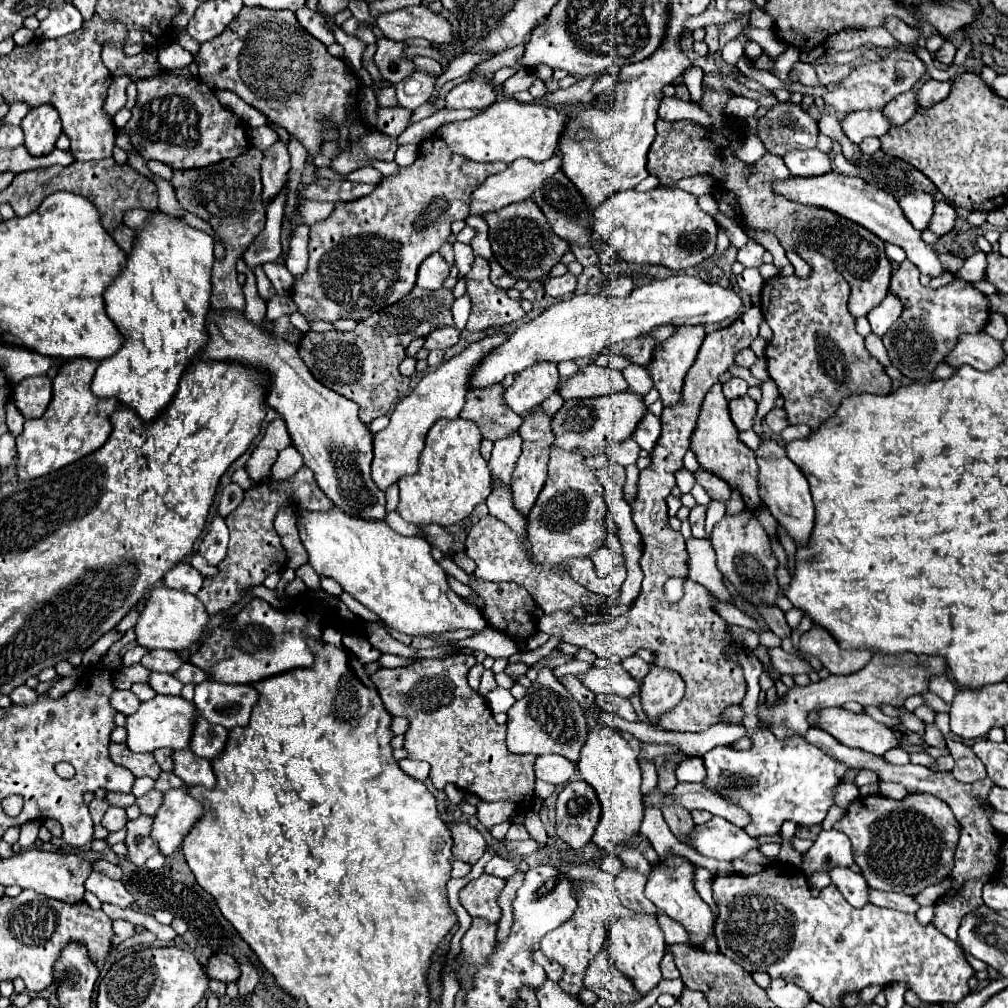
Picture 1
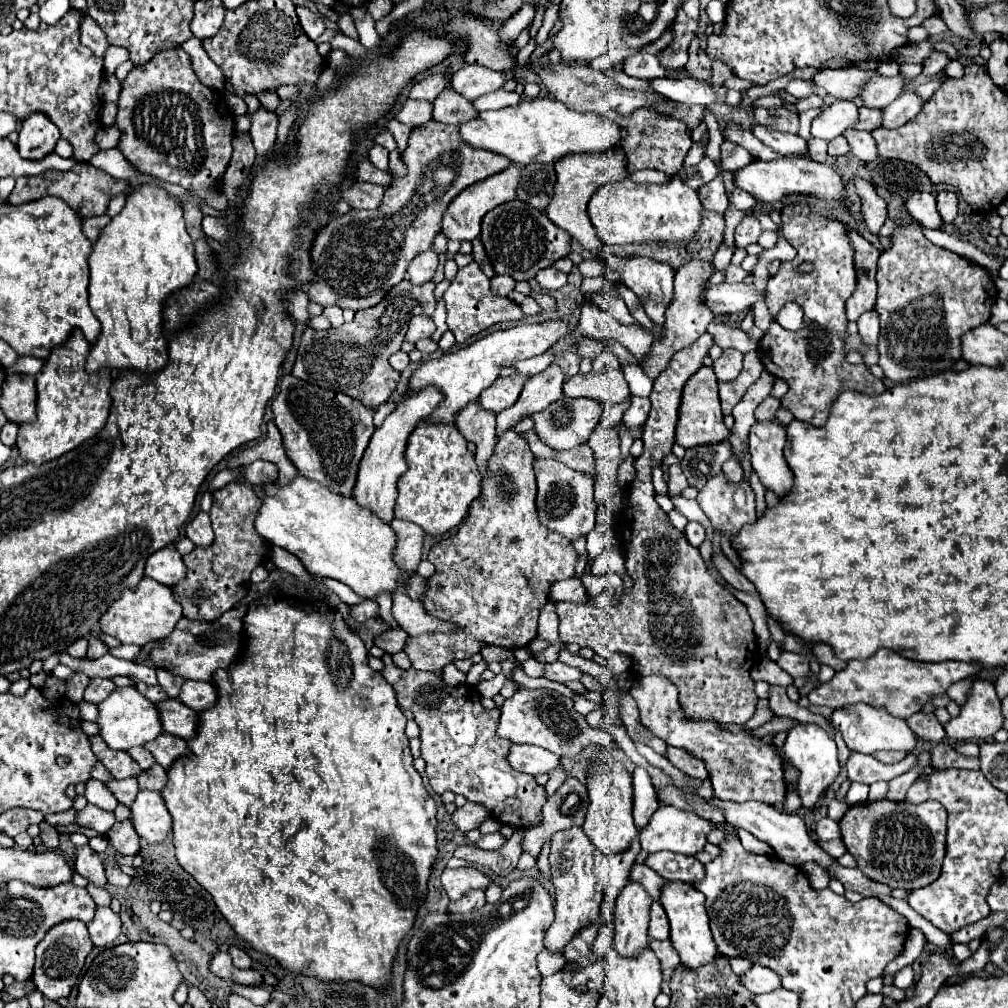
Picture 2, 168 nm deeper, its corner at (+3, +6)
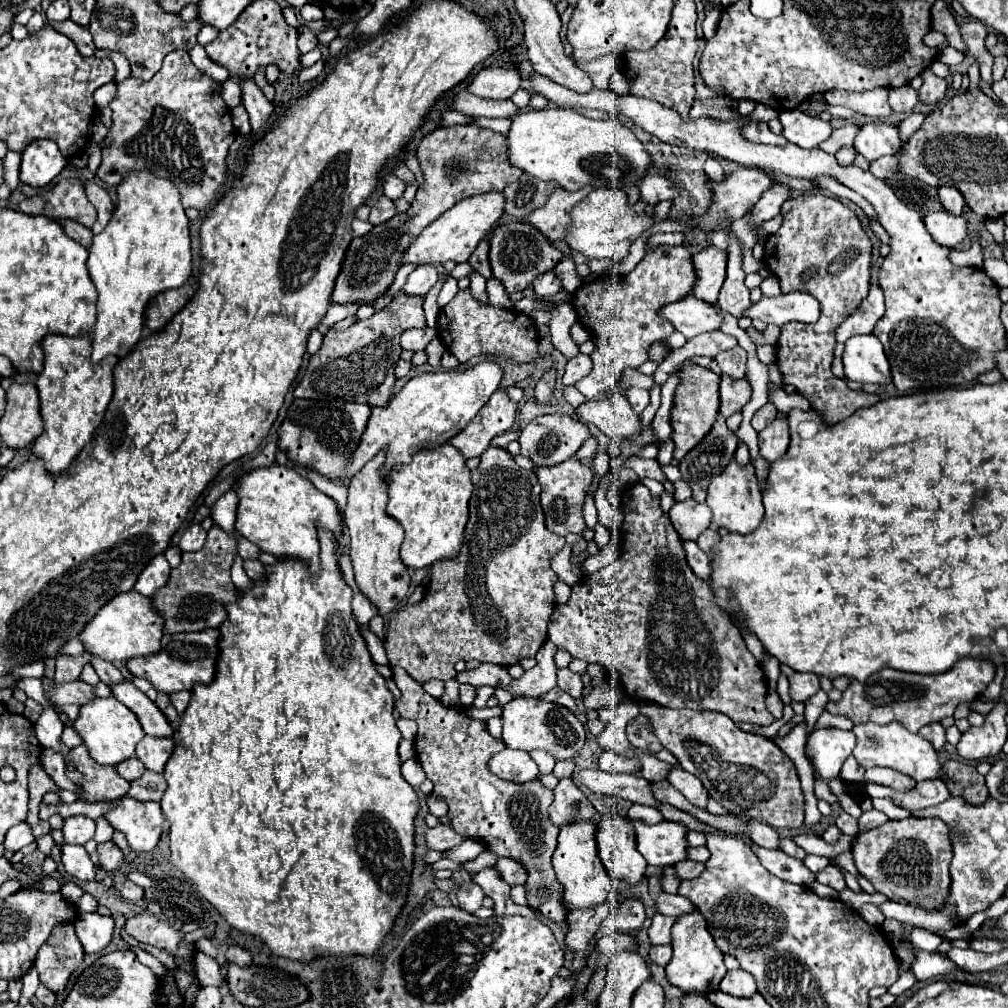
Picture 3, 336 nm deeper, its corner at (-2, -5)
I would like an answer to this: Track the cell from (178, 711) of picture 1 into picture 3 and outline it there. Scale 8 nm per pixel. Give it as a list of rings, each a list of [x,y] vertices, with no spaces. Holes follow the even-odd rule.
[[[114,697],[96,699],[80,707],[80,717],[72,725],[84,739],[84,745],[88,747],[92,759],[102,765],[118,765],[124,759],[134,757],[134,747],[146,737],[142,725],[138,723],[138,717],[124,703],[118,703],[118,699]]]

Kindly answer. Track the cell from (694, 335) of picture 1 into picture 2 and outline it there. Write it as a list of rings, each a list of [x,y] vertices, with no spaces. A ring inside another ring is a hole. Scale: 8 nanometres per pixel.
[[[689,260],[687,264],[683,264],[675,270],[675,298],[665,314],[665,318],[667,318],[665,320],[665,336],[651,346],[651,352],[649,352],[647,360],[643,362],[643,370],[649,378],[655,380],[657,374],[661,372],[661,368],[665,368],[665,364],[669,364],[673,354],[681,348],[687,348],[701,334],[705,334],[707,326],[715,318],[713,312],[709,312],[709,308],[705,306],[705,296],[703,296],[705,284],[709,282],[709,278],[713,274],[715,274],[715,266],[713,266],[713,262],[707,262],[707,260]]]

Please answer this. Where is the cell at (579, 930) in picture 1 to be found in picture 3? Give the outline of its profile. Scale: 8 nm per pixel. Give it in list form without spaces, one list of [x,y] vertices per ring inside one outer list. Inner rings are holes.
[[[578,821],[572,825],[566,825],[560,829],[558,835],[558,847],[552,855],[552,865],[556,871],[556,879],[564,887],[564,907],[566,911],[596,907],[610,899],[610,895],[616,891],[616,883],[606,875],[604,863],[598,857],[596,849],[596,823],[594,821]]]

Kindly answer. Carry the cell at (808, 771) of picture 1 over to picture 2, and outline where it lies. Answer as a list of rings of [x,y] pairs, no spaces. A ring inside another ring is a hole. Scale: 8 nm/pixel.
[[[797,724],[795,728],[789,730],[785,746],[779,748],[779,754],[783,762],[791,762],[795,768],[799,768],[799,784],[797,792],[803,800],[805,808],[813,808],[819,794],[833,784],[833,780],[839,776],[839,760],[837,760],[837,746],[835,740],[819,726],[815,724]]]

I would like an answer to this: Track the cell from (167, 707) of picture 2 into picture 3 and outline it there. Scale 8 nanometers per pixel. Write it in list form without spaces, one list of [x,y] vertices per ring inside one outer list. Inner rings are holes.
[[[122,681],[118,685],[110,685],[112,687],[112,695],[122,701],[128,709],[132,709],[142,725],[142,729],[146,731],[146,735],[154,735],[154,737],[174,737],[176,727],[170,725],[170,721],[166,719],[166,715],[156,707],[154,701],[150,701],[142,691],[138,691],[132,681]]]

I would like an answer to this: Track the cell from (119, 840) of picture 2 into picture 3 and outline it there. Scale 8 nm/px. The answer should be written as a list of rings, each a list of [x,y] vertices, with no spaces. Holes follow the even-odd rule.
[[[114,841],[100,843],[98,845],[98,857],[100,857],[100,867],[104,867],[106,871],[116,871],[126,863],[124,853],[116,847]]]

